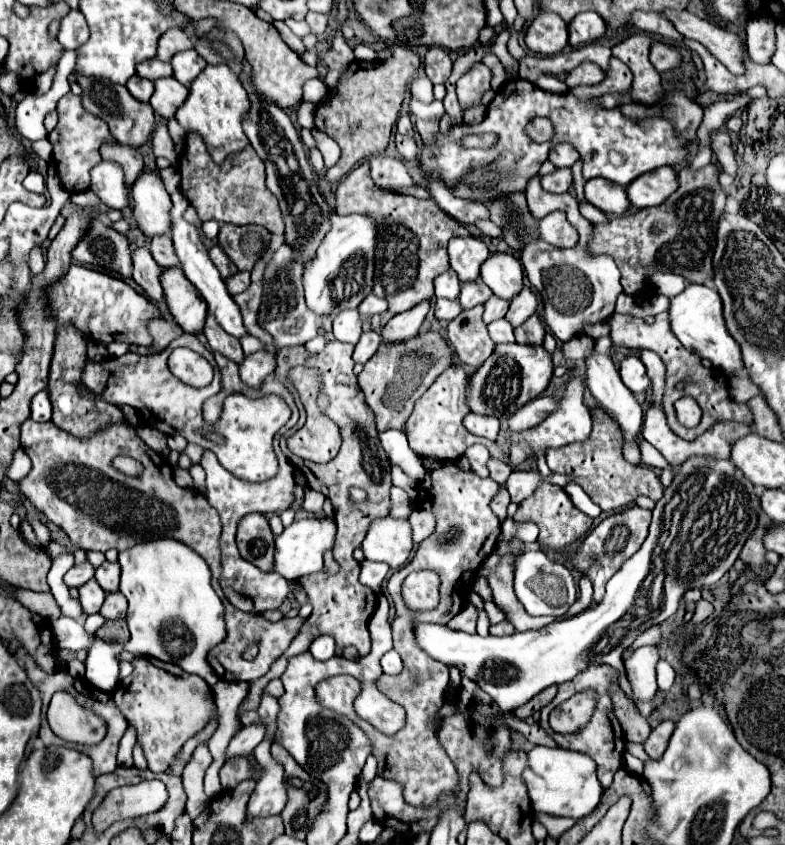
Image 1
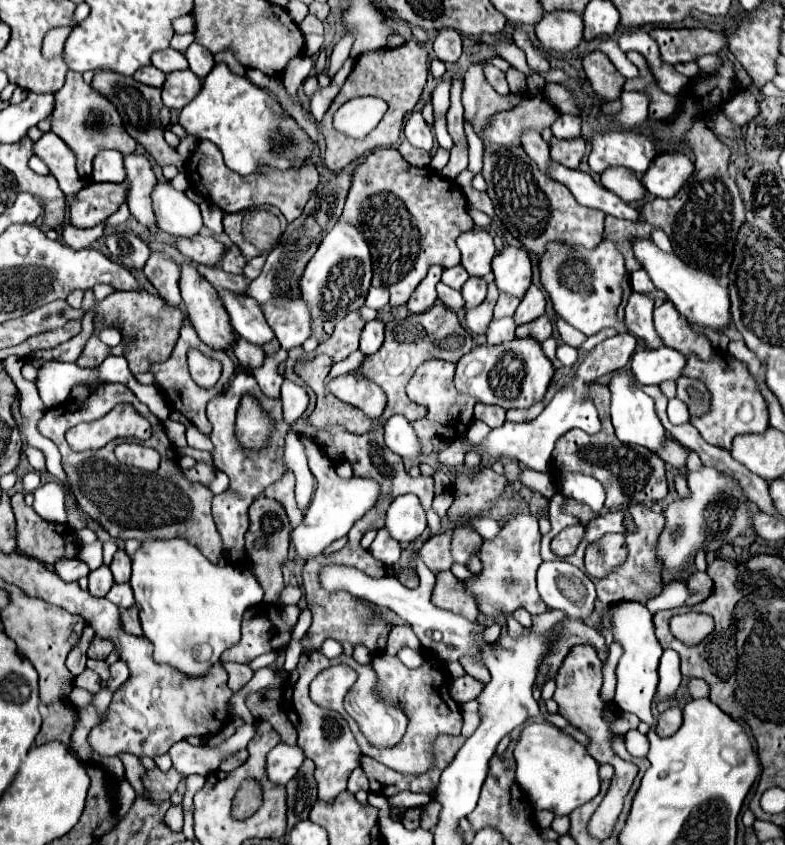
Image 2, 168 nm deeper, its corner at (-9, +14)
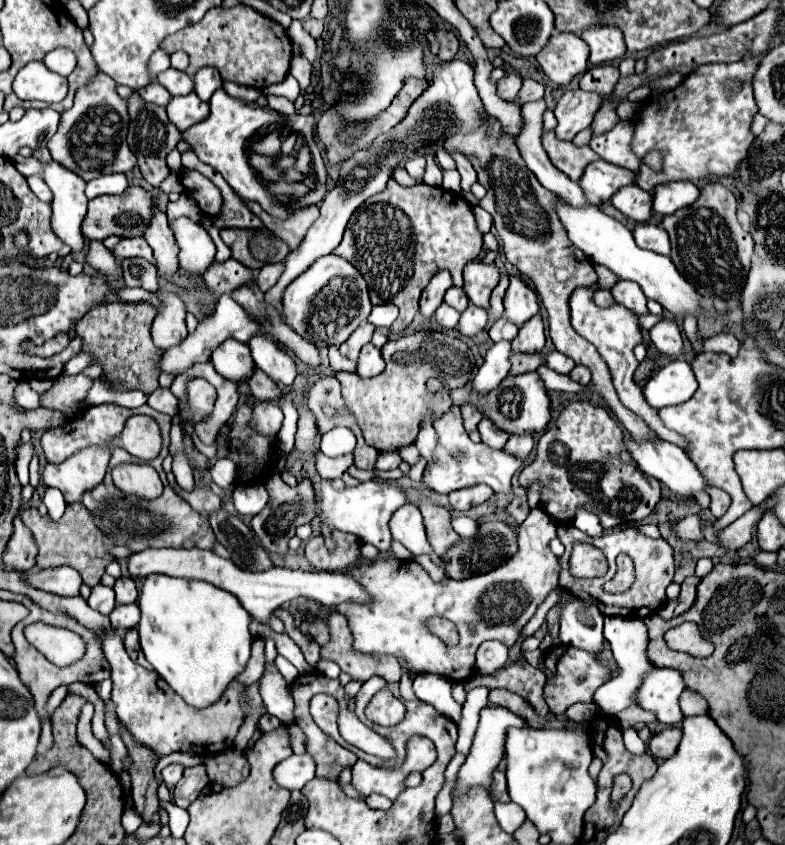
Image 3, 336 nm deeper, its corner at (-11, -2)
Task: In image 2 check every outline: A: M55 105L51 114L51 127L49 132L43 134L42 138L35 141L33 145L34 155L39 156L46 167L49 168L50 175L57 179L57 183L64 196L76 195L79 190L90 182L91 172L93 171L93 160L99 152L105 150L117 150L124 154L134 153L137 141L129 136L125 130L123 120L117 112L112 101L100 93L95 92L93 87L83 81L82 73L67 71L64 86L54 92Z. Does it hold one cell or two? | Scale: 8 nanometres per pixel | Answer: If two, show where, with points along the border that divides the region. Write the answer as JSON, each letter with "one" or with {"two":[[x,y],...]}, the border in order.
{"A":{"two":[[51,131],[75,156],[76,171],[87,181]]}}

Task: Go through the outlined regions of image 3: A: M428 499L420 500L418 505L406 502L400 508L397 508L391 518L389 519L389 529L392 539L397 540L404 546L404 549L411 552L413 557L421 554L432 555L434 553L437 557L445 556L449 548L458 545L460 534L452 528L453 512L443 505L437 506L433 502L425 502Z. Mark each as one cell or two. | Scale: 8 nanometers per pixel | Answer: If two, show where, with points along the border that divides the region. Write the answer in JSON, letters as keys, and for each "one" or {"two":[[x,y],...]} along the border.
{"A":{"two":[[418,505],[417,507],[423,519],[426,540],[433,552]]}}

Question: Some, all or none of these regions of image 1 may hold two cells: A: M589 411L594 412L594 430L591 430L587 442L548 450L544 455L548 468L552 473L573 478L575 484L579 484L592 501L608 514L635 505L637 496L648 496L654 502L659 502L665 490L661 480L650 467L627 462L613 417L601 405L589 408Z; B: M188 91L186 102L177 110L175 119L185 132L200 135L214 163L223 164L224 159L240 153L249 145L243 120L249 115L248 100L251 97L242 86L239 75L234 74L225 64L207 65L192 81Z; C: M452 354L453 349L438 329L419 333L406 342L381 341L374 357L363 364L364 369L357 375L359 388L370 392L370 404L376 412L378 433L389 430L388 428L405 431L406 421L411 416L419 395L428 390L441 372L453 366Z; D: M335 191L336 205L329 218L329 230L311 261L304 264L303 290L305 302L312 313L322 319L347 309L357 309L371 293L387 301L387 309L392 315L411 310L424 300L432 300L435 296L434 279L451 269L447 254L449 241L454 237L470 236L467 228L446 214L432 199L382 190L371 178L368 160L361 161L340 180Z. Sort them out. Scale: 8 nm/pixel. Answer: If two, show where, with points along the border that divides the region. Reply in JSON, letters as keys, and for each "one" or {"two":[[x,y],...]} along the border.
{"A":"one","B":"one","C":"one","D":{"two":[[334,213],[367,215],[376,228],[373,249],[373,292]]}}

